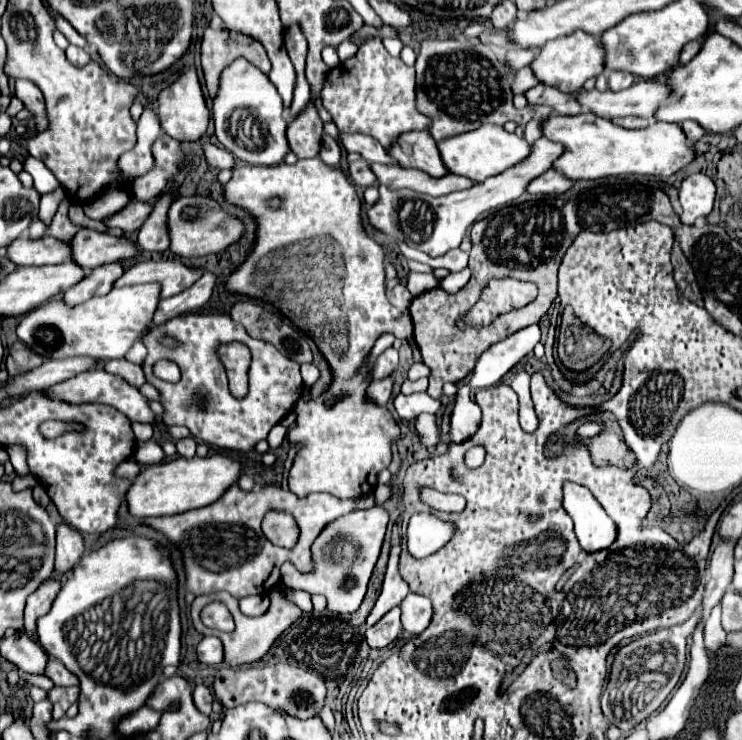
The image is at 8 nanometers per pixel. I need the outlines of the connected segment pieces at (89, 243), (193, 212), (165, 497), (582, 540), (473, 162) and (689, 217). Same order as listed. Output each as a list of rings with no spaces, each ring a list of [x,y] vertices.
[[[79,230],[71,244],[71,254],[69,260],[79,264],[85,270],[93,270],[95,266],[113,262],[113,260],[125,260],[137,254],[137,246],[131,244],[127,238],[117,238],[105,232],[97,230]]]
[[[187,196],[171,204],[167,212],[167,232],[171,240],[169,250],[181,258],[193,258],[215,254],[239,240],[239,236],[243,234],[243,224],[235,216],[223,212],[219,202],[205,196]]]
[[[213,454],[207,458],[175,458],[165,464],[155,464],[147,466],[131,480],[131,486],[125,494],[129,514],[137,518],[147,518],[147,516],[171,516],[171,514],[181,514],[193,508],[207,506],[215,502],[227,486],[237,482],[241,476],[243,466],[235,462],[229,456],[223,454]]]
[[[573,482],[563,484],[563,508],[575,524],[579,544],[587,552],[605,550],[613,544],[617,530],[615,522],[605,514],[593,494]]]
[[[479,126],[477,130],[457,134],[451,138],[443,138],[437,142],[437,148],[441,152],[441,160],[443,160],[445,168],[451,174],[465,176],[473,182],[483,182],[485,178],[495,176],[495,174],[515,166],[517,162],[527,158],[527,154],[531,152],[529,144],[523,138],[505,132],[501,126]]]
[[[691,174],[681,182],[679,202],[683,206],[681,222],[693,224],[697,218],[707,216],[713,210],[715,184],[705,174]]]

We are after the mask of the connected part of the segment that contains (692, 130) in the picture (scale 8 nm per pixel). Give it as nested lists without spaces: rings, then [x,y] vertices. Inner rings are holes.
[[[687,120],[687,122],[683,122],[681,126],[683,126],[685,136],[687,136],[687,140],[689,140],[689,142],[697,142],[697,140],[705,134],[705,132],[703,132],[703,128],[699,128],[699,124],[697,124],[697,122]]]

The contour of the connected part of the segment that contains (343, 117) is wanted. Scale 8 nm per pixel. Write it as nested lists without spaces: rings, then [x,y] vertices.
[[[369,38],[359,46],[359,52],[335,66],[327,72],[323,90],[321,90],[323,106],[329,110],[333,122],[337,124],[339,132],[361,132],[369,134],[375,140],[379,140],[385,148],[393,142],[395,136],[407,130],[423,130],[427,126],[427,118],[415,110],[415,68],[403,64],[401,58],[393,58],[385,46],[381,44],[381,38]]]

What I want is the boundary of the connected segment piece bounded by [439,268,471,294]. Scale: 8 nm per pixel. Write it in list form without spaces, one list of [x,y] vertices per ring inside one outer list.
[[[465,268],[465,270],[461,270],[461,272],[453,272],[453,274],[449,274],[449,276],[445,276],[445,278],[441,280],[439,288],[443,288],[443,290],[449,292],[449,294],[455,294],[455,292],[459,292],[459,290],[469,282],[469,276],[471,276],[469,268]]]

